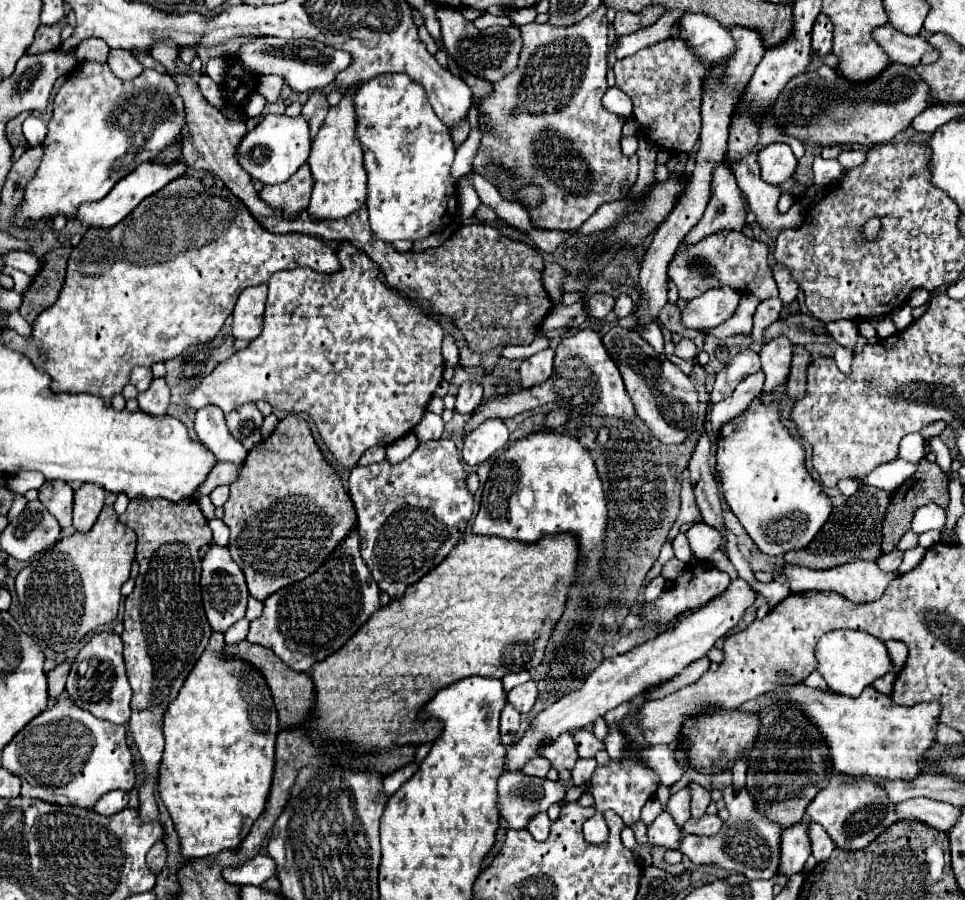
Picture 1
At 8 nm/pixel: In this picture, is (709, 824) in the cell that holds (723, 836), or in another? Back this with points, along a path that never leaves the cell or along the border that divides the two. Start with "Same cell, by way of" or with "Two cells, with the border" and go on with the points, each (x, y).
Two cells, with the border (685, 834), (692, 834), (695, 836), (712, 836), (716, 833), (719, 833), (722, 830), (723, 823)

